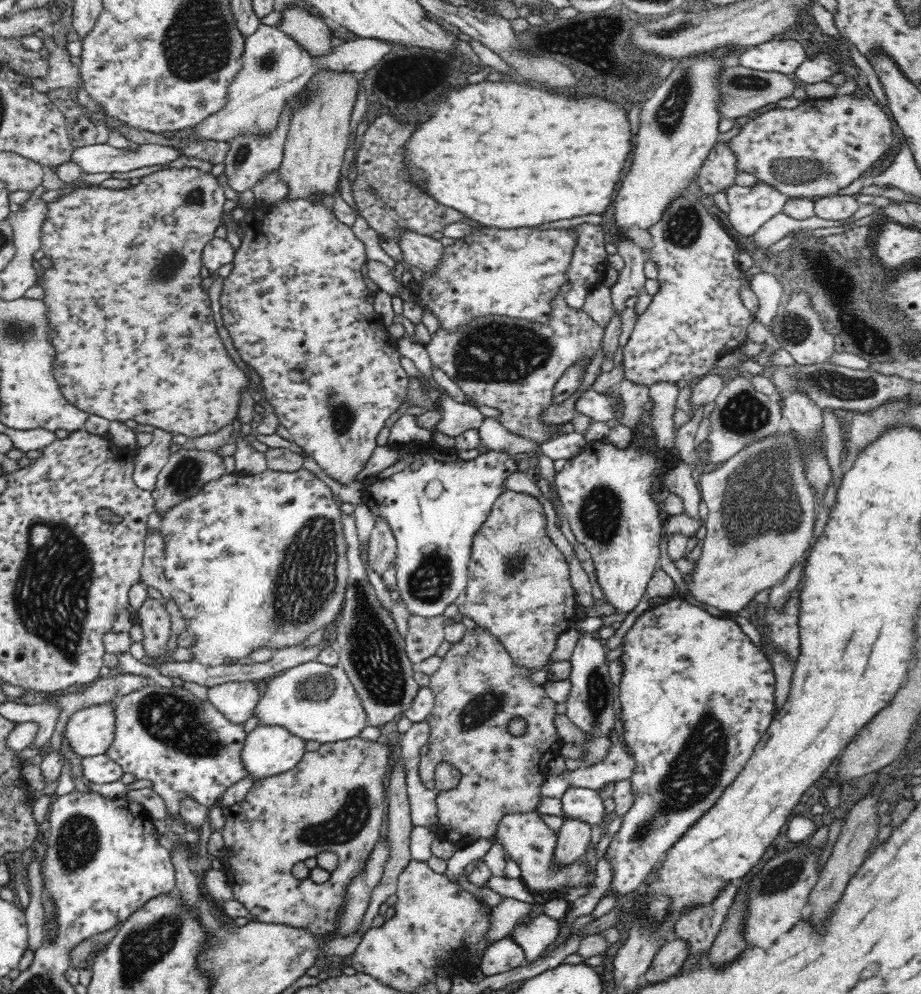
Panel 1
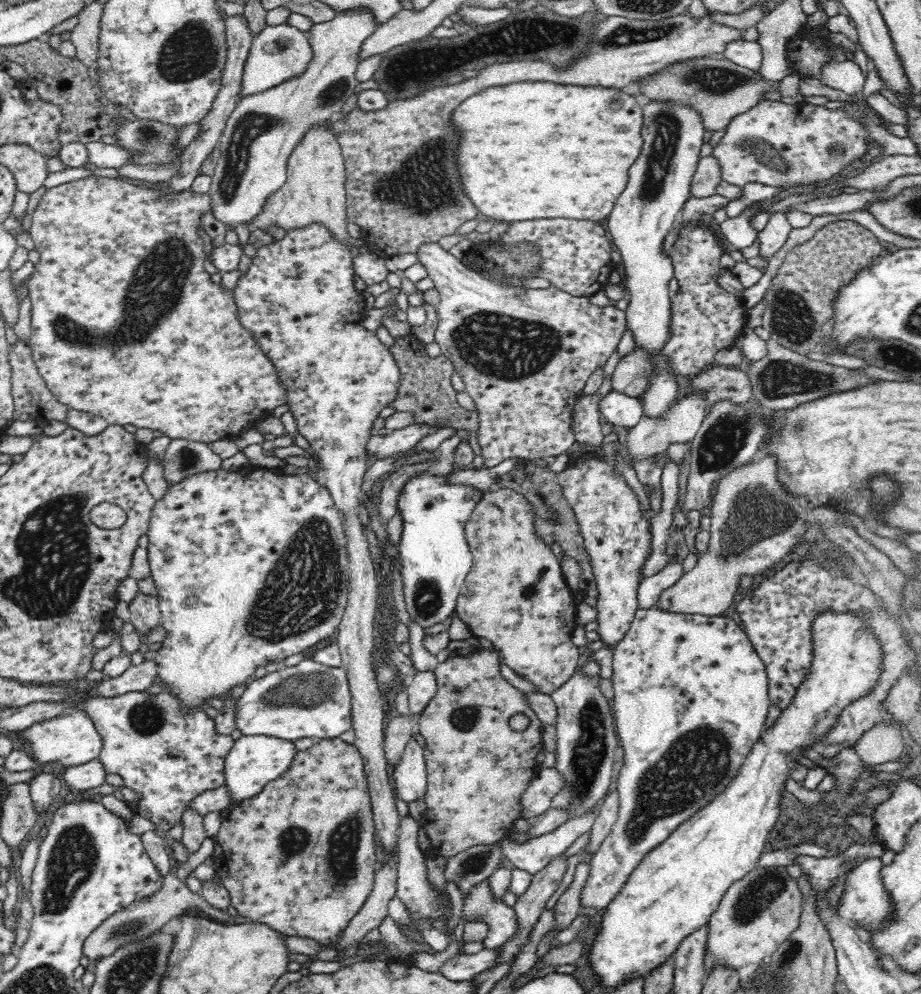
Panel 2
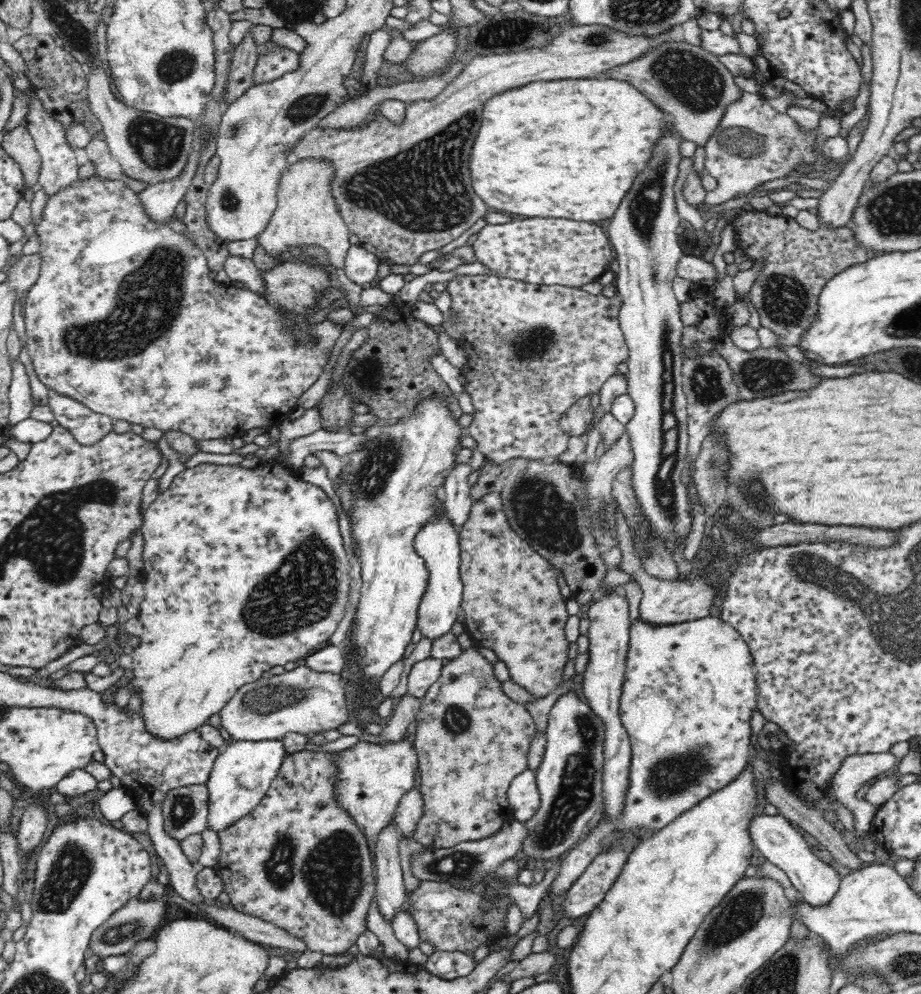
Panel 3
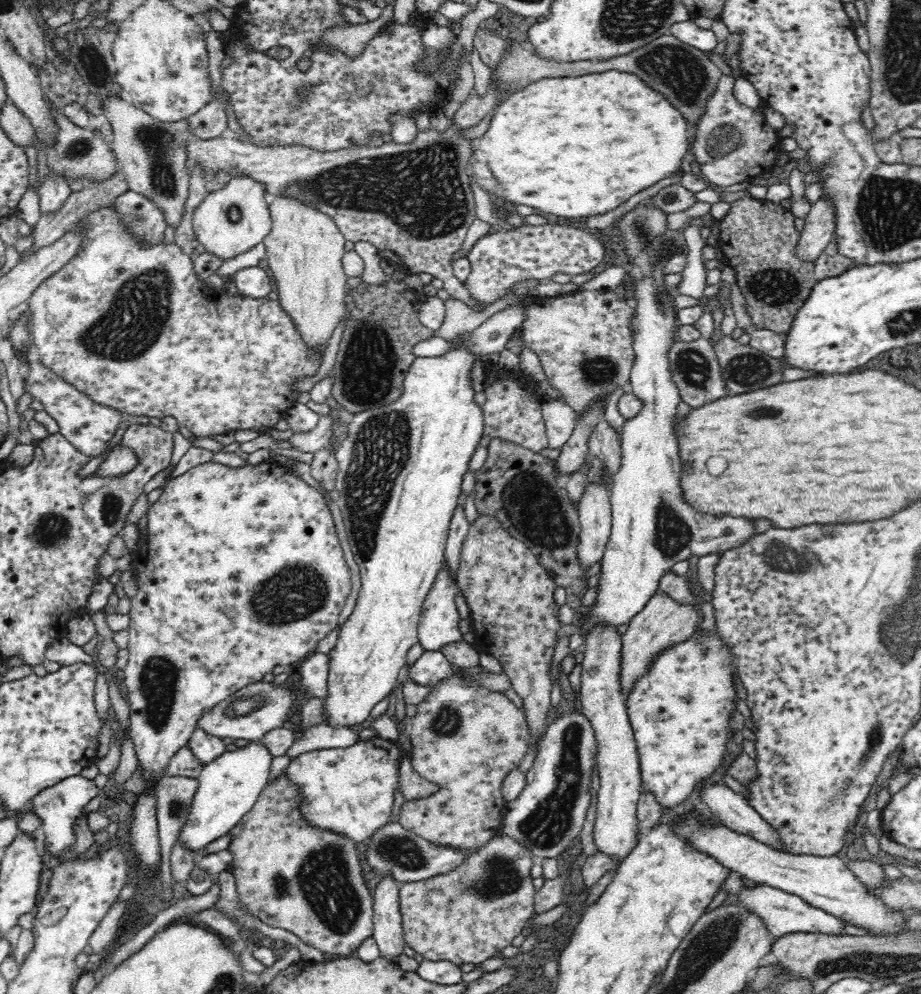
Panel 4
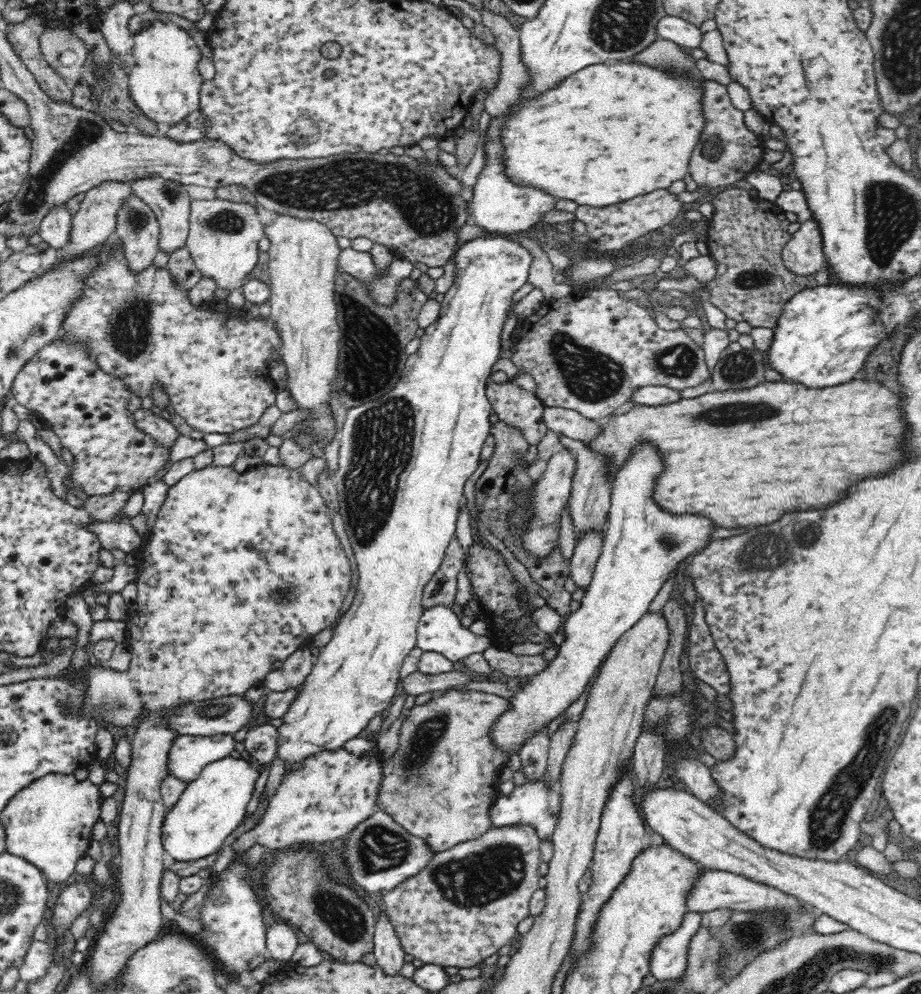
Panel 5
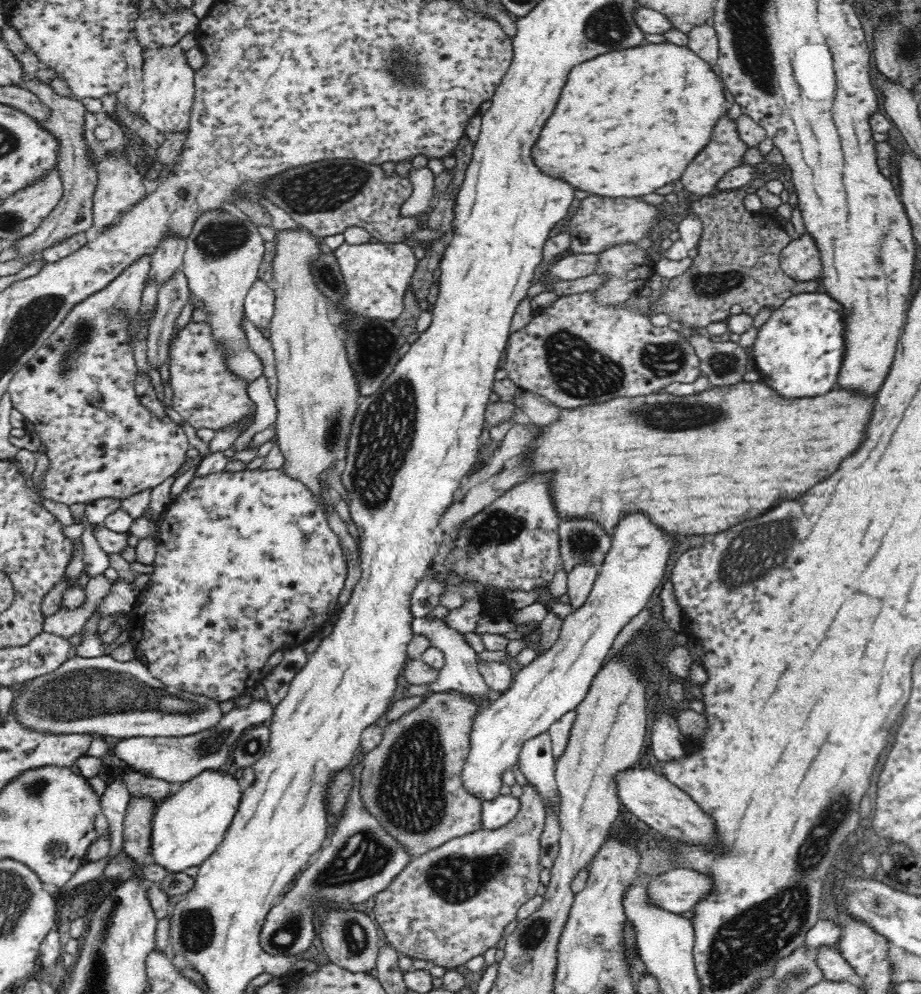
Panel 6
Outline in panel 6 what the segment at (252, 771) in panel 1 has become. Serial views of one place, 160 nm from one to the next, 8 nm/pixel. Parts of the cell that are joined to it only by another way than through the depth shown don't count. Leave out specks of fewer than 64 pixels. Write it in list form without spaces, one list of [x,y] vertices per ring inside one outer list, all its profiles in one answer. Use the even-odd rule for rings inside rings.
[[[225,769],[205,770],[188,782],[176,786],[172,794],[158,804],[150,831],[150,859],[170,873],[200,866],[223,842],[242,798],[242,782]]]

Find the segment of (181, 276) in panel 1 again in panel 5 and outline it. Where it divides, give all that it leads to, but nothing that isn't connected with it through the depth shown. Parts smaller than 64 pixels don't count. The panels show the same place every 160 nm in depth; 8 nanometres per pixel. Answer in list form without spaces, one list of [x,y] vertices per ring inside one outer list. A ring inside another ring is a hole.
[[[120,251],[112,253],[107,258],[107,261],[100,263],[99,267],[85,278],[82,298],[76,301],[74,306],[68,311],[67,317],[63,320],[63,325],[61,326],[60,337],[65,338],[65,340],[69,338],[69,340],[73,340],[74,342],[76,342],[76,340],[85,342],[85,344],[90,347],[90,351],[92,351],[92,359],[94,359],[102,369],[112,372],[112,375],[116,375],[116,377],[120,377],[136,396],[144,398],[147,395],[151,395],[154,383],[162,383],[171,401],[169,409],[180,415],[192,429],[200,431],[203,434],[210,434],[210,432],[227,434],[247,428],[248,426],[253,426],[260,421],[266,408],[275,404],[274,399],[277,394],[275,394],[273,388],[271,388],[272,380],[269,376],[269,363],[271,362],[270,355],[272,354],[272,348],[279,350],[280,337],[278,337],[278,333],[276,333],[274,321],[272,321],[271,317],[268,317],[265,321],[261,319],[246,320],[236,308],[229,308],[229,311],[222,311],[221,313],[214,313],[212,309],[208,307],[208,304],[203,304],[195,308],[188,299],[187,291],[180,289],[180,287],[176,285],[176,281],[174,281],[172,275],[168,273],[168,268],[156,269],[152,264],[139,273],[132,273],[132,271],[128,271],[126,257],[120,253]]]

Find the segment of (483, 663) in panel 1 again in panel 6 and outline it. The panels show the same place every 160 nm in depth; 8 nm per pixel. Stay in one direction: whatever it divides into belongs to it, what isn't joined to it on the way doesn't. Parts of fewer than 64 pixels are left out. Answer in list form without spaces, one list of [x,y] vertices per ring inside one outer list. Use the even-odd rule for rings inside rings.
[[[456,692],[432,693],[408,714],[388,722],[382,728],[380,743],[370,752],[364,753],[364,758],[359,763],[359,791],[364,809],[378,819],[384,831],[413,858],[436,849],[452,838],[481,829],[482,801],[464,789],[460,770],[468,756],[468,734],[472,728],[472,720],[482,708],[484,706],[480,706],[478,701]]]

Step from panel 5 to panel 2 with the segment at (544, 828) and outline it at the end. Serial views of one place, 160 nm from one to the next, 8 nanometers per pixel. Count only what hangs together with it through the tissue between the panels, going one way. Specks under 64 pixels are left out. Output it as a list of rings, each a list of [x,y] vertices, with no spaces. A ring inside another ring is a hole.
[[[577,670],[568,682],[550,694],[556,705],[554,769],[564,781],[552,797],[550,808],[566,811],[568,820],[594,810],[608,794],[612,782],[612,764],[618,746],[617,728],[610,700],[598,689],[596,680],[597,677],[582,677]]]

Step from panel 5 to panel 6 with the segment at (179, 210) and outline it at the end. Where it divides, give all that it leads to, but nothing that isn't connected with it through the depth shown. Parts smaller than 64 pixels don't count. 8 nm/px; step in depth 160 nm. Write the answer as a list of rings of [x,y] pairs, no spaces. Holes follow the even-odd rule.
[[[166,237],[160,241],[156,252],[151,256],[150,270],[144,286],[149,281],[156,282],[159,288],[180,270],[184,258],[186,240],[180,237]]]

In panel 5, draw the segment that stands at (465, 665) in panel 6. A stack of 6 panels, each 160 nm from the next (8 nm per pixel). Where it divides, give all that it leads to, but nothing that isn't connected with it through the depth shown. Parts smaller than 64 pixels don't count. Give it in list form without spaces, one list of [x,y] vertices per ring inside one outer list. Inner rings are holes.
[[[433,606],[420,617],[418,648],[444,654],[456,669],[466,671],[461,667],[463,660],[471,654],[484,652],[491,645],[490,638],[476,636],[462,626],[460,618],[449,606]]]

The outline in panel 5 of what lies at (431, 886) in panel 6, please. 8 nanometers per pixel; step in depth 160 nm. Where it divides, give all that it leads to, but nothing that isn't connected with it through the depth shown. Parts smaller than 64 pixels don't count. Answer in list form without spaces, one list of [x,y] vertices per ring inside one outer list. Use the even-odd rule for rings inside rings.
[[[548,728],[533,734],[519,750],[521,771],[528,783],[542,781],[547,767],[550,739]],[[516,825],[498,830],[492,827],[481,838],[460,842],[453,848],[434,854],[418,874],[406,878],[393,890],[382,893],[384,915],[394,925],[406,955],[442,968],[471,968],[510,943],[516,936],[518,922],[528,917],[532,896],[539,890],[541,844],[540,835],[532,825]]]

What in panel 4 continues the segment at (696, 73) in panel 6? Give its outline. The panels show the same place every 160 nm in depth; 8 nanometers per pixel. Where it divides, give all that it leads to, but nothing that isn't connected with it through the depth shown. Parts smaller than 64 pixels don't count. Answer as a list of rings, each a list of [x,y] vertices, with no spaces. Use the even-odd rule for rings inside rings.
[[[606,70],[580,76],[543,78],[511,94],[508,100],[500,103],[493,114],[490,130],[478,142],[478,148],[476,148],[476,154],[474,154],[472,168],[474,168],[475,181],[484,191],[488,190],[502,200],[510,200],[514,204],[526,204],[526,206],[538,208],[542,212],[554,214],[556,219],[558,216],[563,218],[570,216],[574,219],[578,216],[589,217],[614,210],[638,192],[642,192],[642,190],[654,186],[660,180],[679,172],[682,159],[687,157],[689,148],[688,139],[691,131],[684,115],[673,105],[673,102],[669,101],[665,94],[652,90],[642,78],[638,78],[633,72],[628,74],[628,72],[620,72],[619,70]]]

